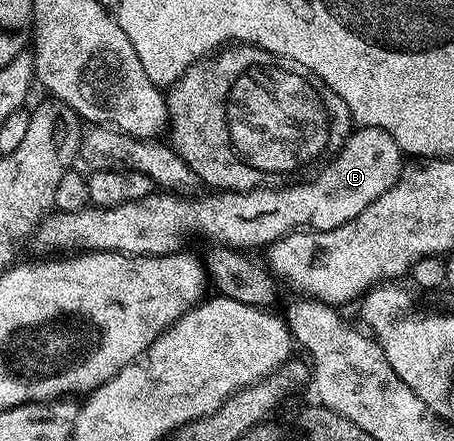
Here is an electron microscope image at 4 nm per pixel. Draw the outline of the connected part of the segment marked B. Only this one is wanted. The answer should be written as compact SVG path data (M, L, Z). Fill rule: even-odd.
M357 126L350 133L339 153L332 155L329 167L314 182L301 180L298 186L286 184L280 188L258 188L256 190L227 190L224 192L205 192L202 198L182 196L177 192L154 192L143 200L128 202L115 208L102 210L100 206L88 205L85 209L73 212L53 212L41 219L31 242L41 250L53 252L92 252L94 250L113 250L116 254L171 254L182 249L185 238L198 234L201 238L211 239L214 243L224 244L242 252L253 252L256 246L268 248L285 234L298 228L311 230L330 230L355 220L367 204L375 204L383 192L397 183L403 169L403 155L399 144L383 128Z

